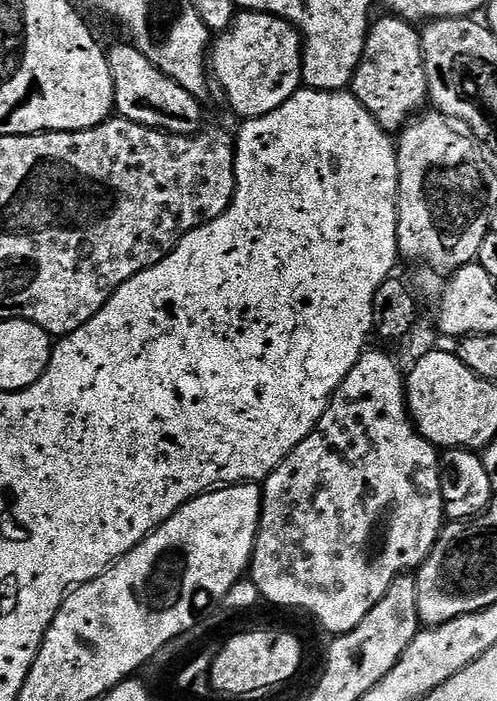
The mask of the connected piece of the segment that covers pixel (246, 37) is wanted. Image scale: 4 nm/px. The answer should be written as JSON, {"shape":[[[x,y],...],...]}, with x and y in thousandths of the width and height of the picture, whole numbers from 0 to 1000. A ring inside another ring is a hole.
{"shape":[[[483,14],[467,24],[467,36],[425,58],[423,103],[483,168],[543,163],[608,124],[606,67],[604,47],[584,30],[539,17]]]}

